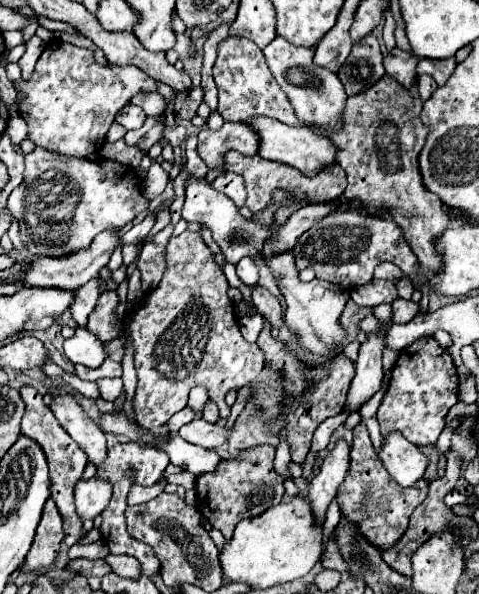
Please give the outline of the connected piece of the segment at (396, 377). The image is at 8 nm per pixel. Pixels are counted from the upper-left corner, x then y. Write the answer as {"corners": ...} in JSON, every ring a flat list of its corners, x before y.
{"corners":[[423,337,423,341,415,341,415,345,409,345,407,349,403,349,399,359,395,361,389,389,377,411,377,419,381,423,381,433,387,435,387,433,391,433,391,429,399,429,403,433,403,437,407,437,415,445,433,445,439,439,441,431,445,429,447,411,455,403,457,403,457,373,455,373,453,359,447,353,447,349,443,349,433,337]]}

